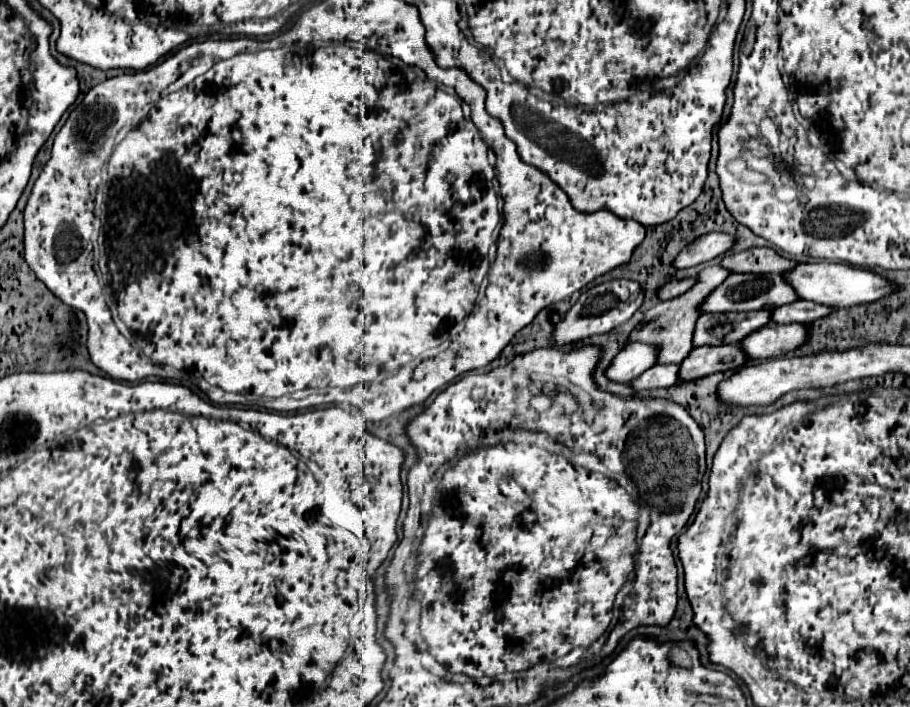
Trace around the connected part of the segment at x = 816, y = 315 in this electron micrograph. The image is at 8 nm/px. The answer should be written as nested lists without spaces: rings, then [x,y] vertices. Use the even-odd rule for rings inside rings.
[[[798,300],[780,308],[774,308],[774,322],[776,324],[790,324],[790,322],[802,322],[810,324],[814,320],[826,318],[834,312],[834,308],[824,306],[824,304],[814,304],[806,300]]]

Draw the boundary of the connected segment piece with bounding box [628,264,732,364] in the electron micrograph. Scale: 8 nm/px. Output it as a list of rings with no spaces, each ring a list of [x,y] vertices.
[[[716,264],[716,266],[708,266],[704,268],[696,278],[698,282],[682,296],[676,296],[672,300],[660,302],[658,306],[650,308],[646,312],[644,322],[630,334],[628,342],[646,342],[646,344],[656,344],[660,346],[660,354],[658,354],[658,364],[680,364],[682,358],[686,358],[690,354],[692,346],[692,336],[694,336],[694,326],[698,322],[698,318],[702,316],[700,306],[704,304],[704,300],[730,276],[732,272],[726,270],[724,266]]]

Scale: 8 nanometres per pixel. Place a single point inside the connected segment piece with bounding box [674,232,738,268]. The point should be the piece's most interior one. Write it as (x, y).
(709, 246)

